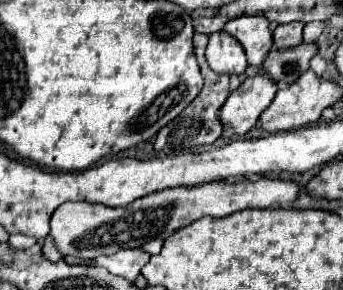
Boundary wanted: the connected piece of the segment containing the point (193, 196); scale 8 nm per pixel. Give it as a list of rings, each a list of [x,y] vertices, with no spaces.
[[[255,179],[255,181],[237,181],[237,183],[207,183],[207,185],[195,185],[195,187],[183,187],[183,189],[163,189],[163,193],[149,193],[147,197],[139,197],[139,201],[133,201],[131,205],[119,207],[119,209],[107,209],[107,205],[89,205],[89,203],[63,203],[55,213],[51,215],[51,231],[49,237],[57,245],[59,253],[63,257],[73,255],[79,259],[95,259],[99,255],[111,255],[119,249],[127,247],[141,247],[143,243],[151,239],[167,239],[177,229],[191,225],[193,221],[211,215],[211,217],[225,217],[241,209],[259,207],[269,209],[275,203],[291,203],[297,197],[297,183],[291,181],[279,181],[279,179]]]

